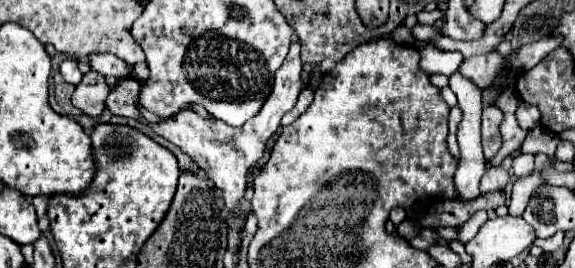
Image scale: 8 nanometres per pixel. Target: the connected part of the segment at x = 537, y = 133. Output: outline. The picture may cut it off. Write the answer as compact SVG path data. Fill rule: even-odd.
M540 125L536 128L532 128L522 144L522 152L530 152L530 154L538 154L538 152L544 152L546 156L554 156L554 150L556 150L556 144L558 144L558 136L554 136L552 132L540 128Z

